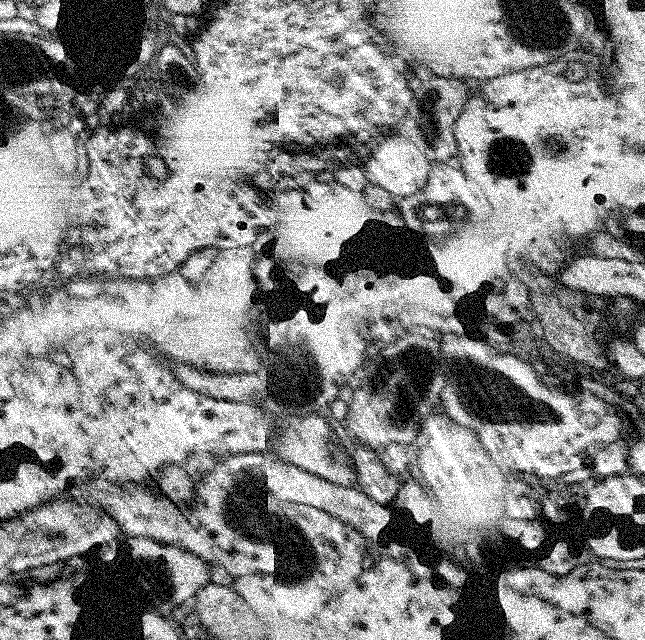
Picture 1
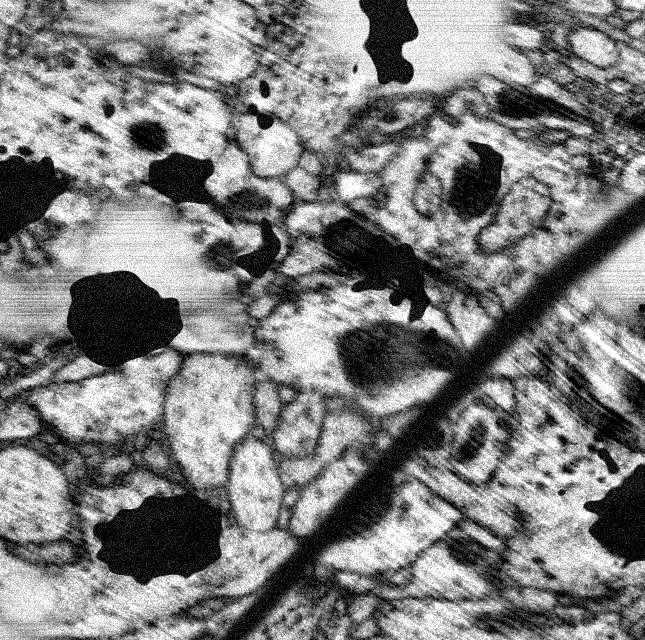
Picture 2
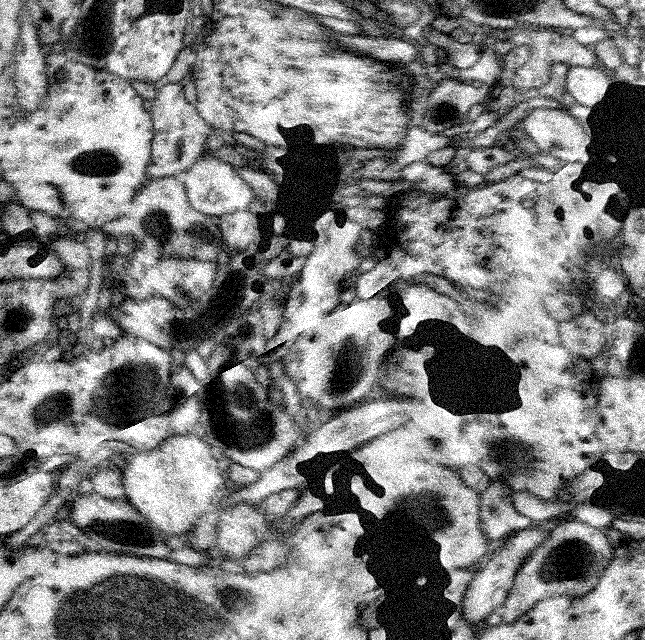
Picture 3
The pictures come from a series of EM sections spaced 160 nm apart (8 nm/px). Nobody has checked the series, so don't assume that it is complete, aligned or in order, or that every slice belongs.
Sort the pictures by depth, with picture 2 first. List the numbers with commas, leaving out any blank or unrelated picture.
2, 1, 3

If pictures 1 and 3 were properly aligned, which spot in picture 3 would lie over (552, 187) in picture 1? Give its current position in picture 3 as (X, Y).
(59, 188)

